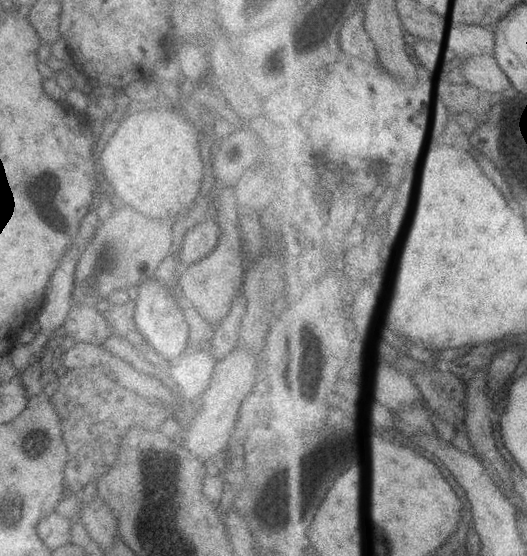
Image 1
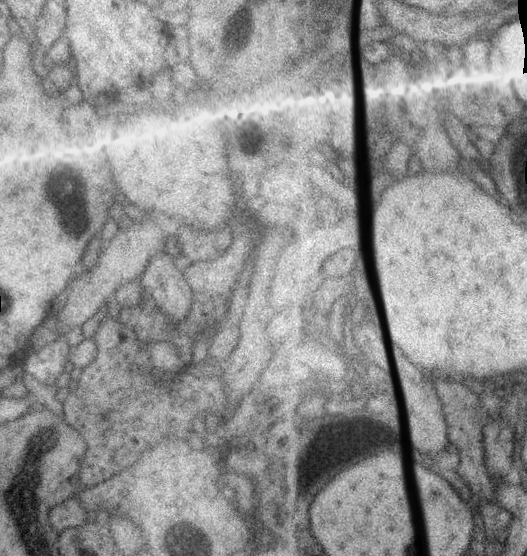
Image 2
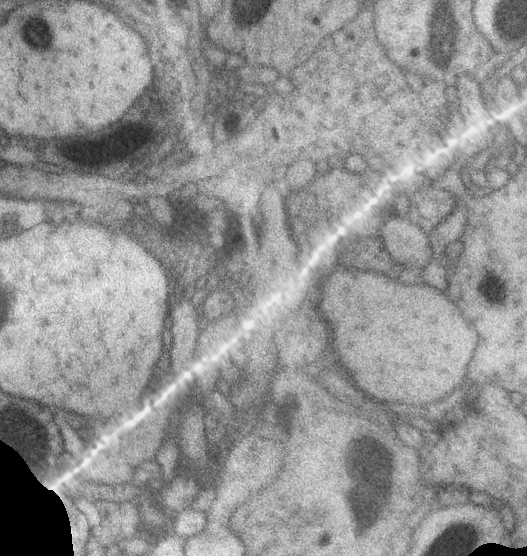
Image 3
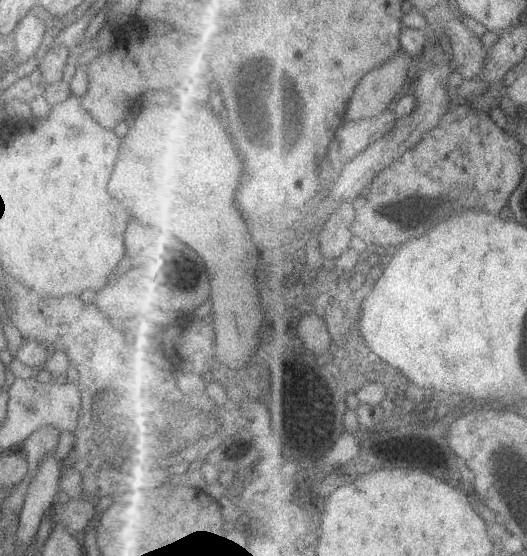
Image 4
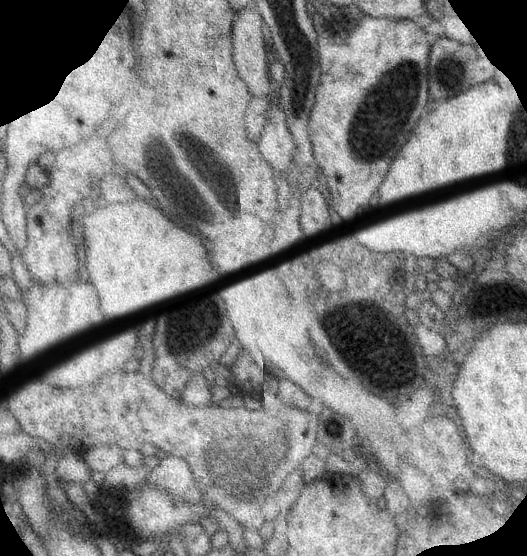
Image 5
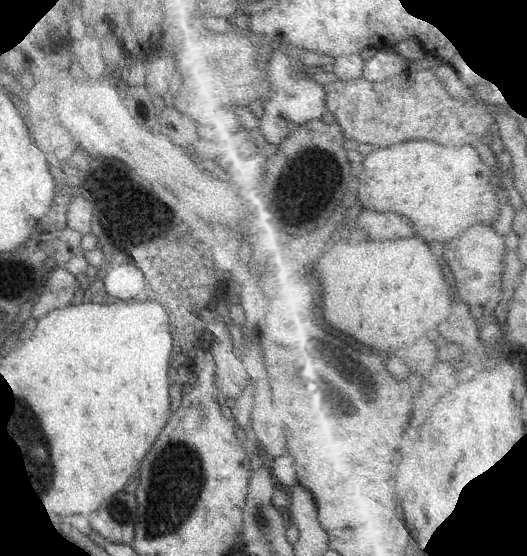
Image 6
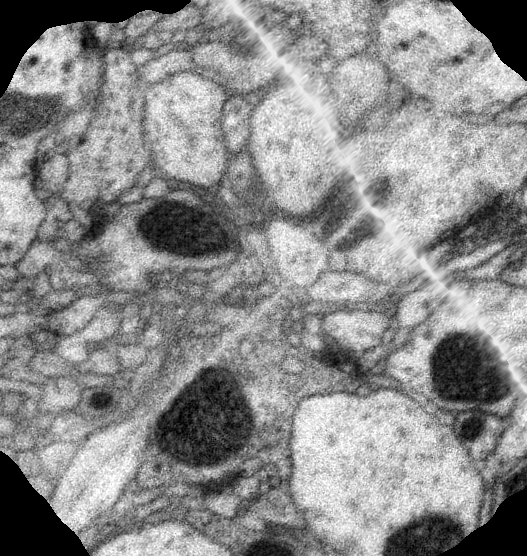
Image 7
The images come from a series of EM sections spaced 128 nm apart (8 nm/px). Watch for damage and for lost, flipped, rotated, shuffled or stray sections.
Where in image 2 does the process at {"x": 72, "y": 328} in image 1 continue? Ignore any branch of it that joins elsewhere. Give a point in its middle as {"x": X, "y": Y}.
{"x": 120, "y": 406}

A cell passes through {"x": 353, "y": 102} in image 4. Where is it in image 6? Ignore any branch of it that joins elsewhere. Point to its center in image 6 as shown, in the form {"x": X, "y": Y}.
{"x": 312, "y": 543}

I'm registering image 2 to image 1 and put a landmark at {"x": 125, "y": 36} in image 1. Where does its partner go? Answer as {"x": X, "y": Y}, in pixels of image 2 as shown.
{"x": 119, "y": 42}

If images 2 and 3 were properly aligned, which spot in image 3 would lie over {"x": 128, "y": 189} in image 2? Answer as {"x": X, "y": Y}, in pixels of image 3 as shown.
{"x": 449, "y": 308}

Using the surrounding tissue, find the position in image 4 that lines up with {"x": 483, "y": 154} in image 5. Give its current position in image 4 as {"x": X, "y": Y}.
{"x": 519, "y": 292}

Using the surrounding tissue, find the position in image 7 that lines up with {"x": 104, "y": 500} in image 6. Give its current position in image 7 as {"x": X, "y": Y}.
{"x": 474, "y": 446}

